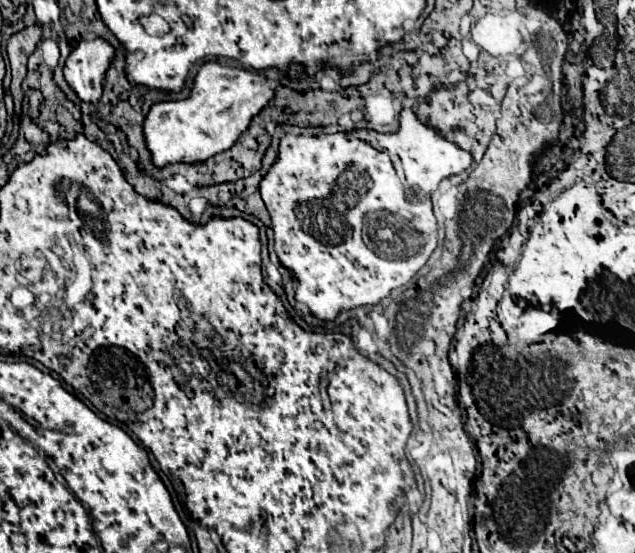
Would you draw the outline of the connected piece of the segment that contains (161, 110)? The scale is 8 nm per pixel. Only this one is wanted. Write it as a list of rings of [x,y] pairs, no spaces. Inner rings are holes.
[[[214,60],[204,62],[188,98],[158,102],[148,112],[144,136],[154,166],[162,168],[172,162],[194,164],[232,148],[238,136],[246,132],[252,116],[256,116],[272,98],[274,90],[268,86],[264,74],[250,74],[250,70],[222,66]]]

